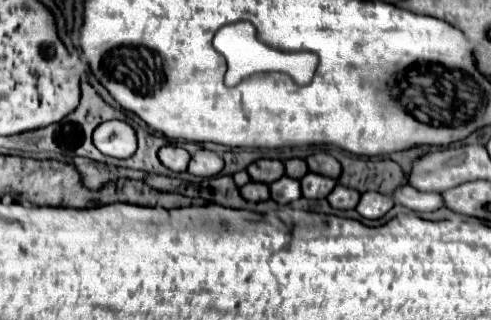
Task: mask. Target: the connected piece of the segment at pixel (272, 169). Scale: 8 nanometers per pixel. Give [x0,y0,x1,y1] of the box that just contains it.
[247,160,285,184]

